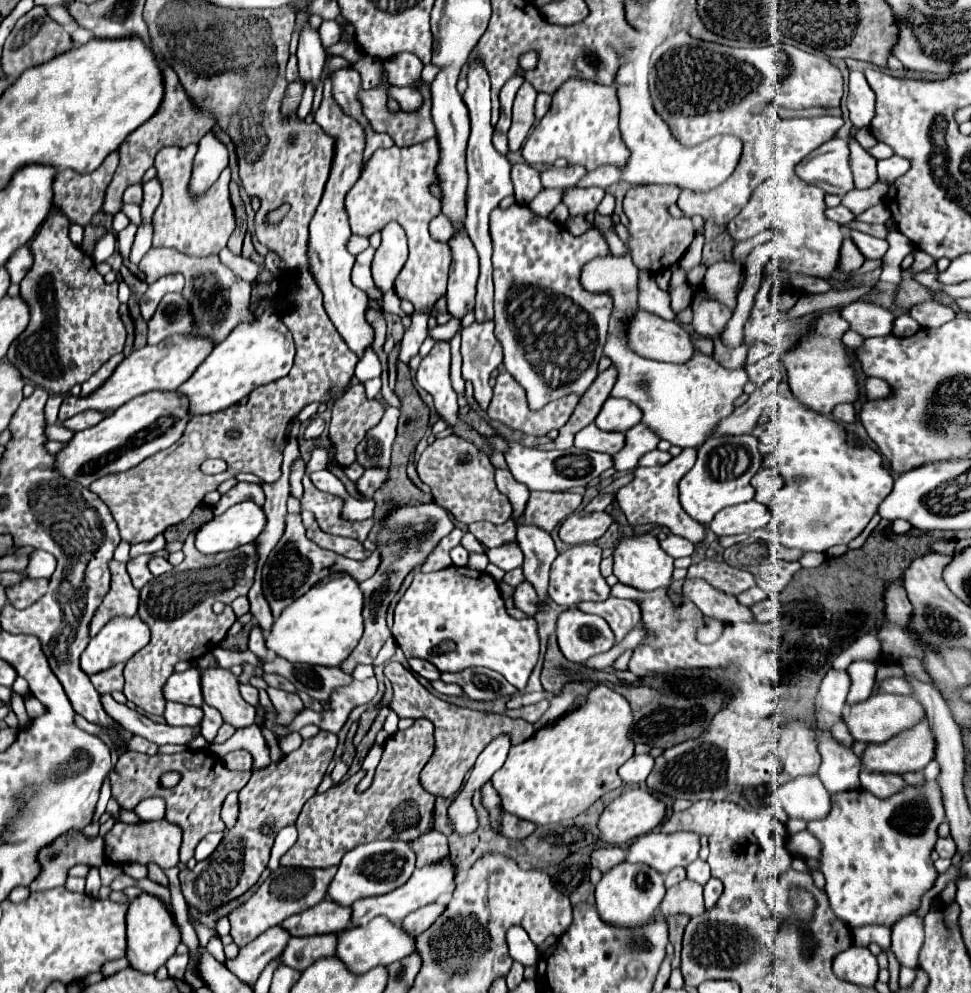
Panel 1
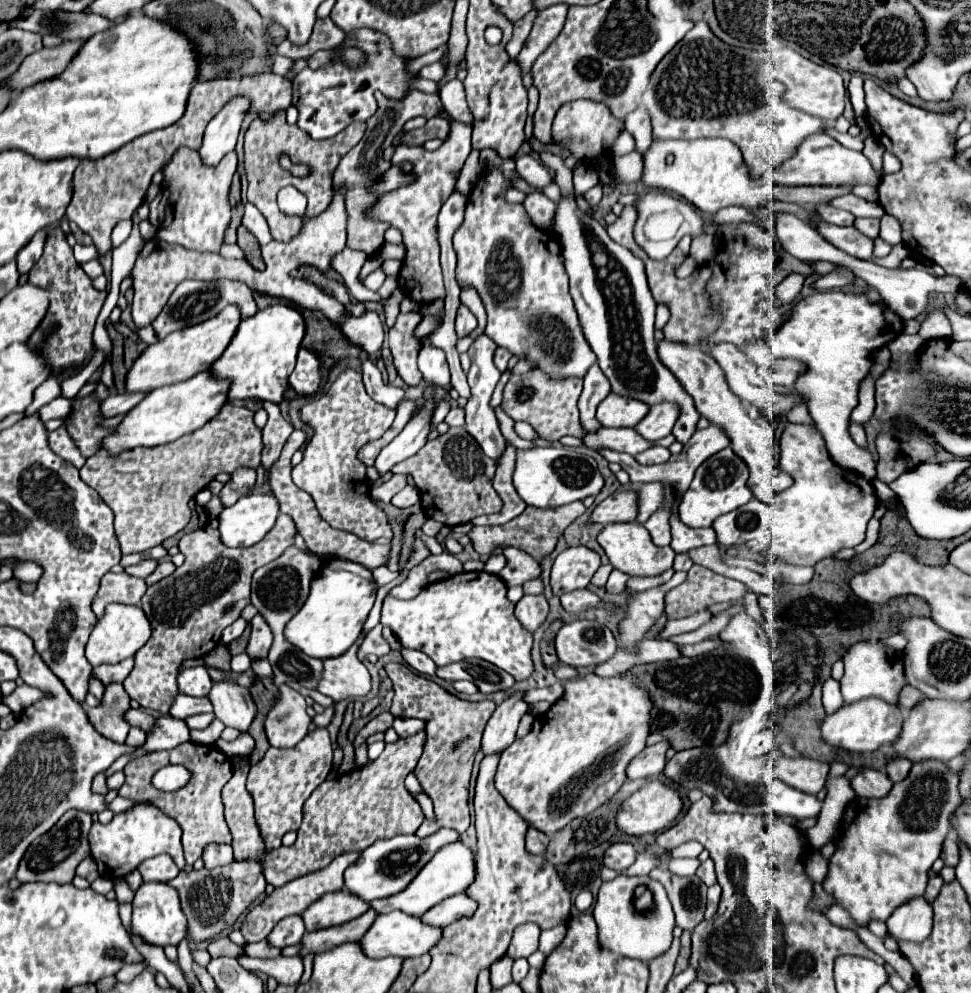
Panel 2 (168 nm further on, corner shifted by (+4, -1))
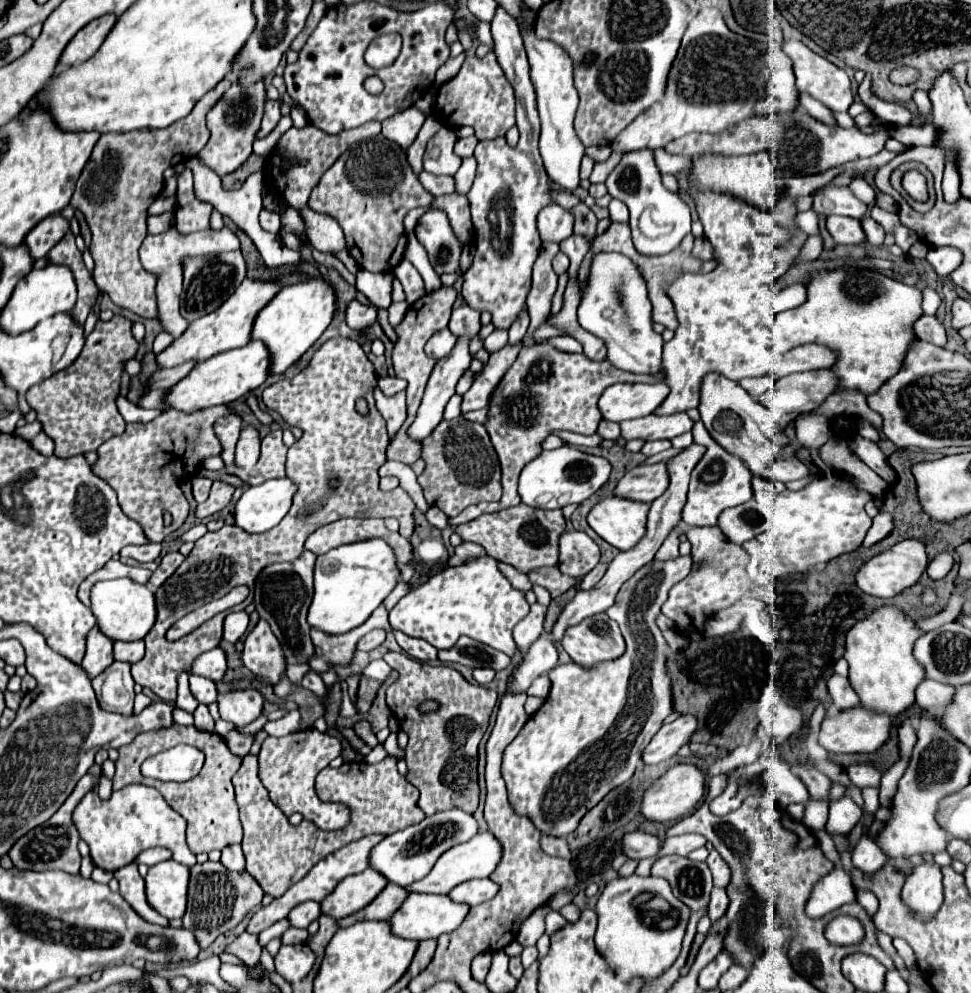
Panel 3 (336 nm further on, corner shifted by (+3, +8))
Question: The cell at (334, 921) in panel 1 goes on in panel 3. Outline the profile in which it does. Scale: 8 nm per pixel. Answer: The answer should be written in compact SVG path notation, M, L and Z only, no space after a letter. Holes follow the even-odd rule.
M365 869L363 873L345 877L333 895L325 897L321 903L323 915L333 915L335 919L349 917L351 913L367 907L387 885L385 875L375 869Z

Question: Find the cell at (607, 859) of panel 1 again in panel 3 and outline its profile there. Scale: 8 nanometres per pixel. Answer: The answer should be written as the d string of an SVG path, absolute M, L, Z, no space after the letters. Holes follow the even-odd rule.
M635 831L623 837L623 853L635 861L655 857L663 847L663 839L645 831Z

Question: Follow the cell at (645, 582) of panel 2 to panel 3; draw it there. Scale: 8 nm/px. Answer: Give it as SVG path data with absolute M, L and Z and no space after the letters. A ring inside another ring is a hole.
M675 525L673 531L667 535L665 543L661 545L661 549L657 551L655 559L673 559L673 557L677 557L677 555L679 555L679 543L681 543L679 537L681 537L681 535L685 535L683 525Z

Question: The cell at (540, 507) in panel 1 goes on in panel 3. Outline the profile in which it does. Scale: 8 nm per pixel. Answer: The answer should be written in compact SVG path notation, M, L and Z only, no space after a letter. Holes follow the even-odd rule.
M523 503L503 509L499 513L481 515L455 529L461 541L483 545L489 557L503 561L521 573L529 573L539 567L555 567L559 561L559 537L563 531L565 531L565 517L561 509L545 511Z

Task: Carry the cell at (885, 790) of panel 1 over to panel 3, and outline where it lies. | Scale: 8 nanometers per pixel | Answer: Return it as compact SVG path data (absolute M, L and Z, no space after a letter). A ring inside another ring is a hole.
M851 765L847 769L847 775L859 789L879 787L879 781L881 781L881 773L873 765Z

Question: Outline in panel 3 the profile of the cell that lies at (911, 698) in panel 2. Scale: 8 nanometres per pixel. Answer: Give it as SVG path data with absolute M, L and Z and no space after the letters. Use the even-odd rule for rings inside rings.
M925 679L925 683L917 687L917 705L923 711L939 711L953 701L953 695L955 695L955 687Z

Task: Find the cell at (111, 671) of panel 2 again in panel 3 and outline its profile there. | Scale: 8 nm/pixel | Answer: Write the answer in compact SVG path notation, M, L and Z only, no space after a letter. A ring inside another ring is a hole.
M143 639L137 641L117 641L115 643L115 659L117 661L127 661L127 663L137 663L145 653L145 643Z

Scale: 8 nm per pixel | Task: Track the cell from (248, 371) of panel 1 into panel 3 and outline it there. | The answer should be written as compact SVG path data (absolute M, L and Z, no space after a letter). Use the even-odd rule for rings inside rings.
M313 277L283 287L279 295L269 303L269 307L261 309L261 315L257 315L257 323L253 329L253 341L261 339L269 347L269 353L275 355L271 373L273 375L285 373L285 369L291 367L323 335L323 331L335 319L335 313L337 313L335 289L325 277Z

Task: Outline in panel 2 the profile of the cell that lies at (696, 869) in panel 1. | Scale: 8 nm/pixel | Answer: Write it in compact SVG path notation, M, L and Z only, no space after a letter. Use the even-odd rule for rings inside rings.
M710 858L698 866L698 870L696 870L696 876L698 876L698 878L700 878L700 880L706 884L706 886L712 886L712 884L716 882L714 864L712 864L712 860L710 860Z

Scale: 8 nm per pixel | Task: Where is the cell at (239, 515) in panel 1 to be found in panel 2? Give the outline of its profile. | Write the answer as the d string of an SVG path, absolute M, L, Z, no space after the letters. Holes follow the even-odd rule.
M252 494L240 498L234 506L222 510L220 514L220 540L222 544L252 546L264 538L264 534L274 526L278 516L278 500L274 496Z

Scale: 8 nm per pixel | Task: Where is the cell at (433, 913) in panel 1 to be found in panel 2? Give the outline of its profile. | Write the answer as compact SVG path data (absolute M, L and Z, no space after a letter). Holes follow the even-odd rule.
M456 894L456 896L450 896L448 900L442 900L440 904L432 906L428 912L424 912L420 916L420 920L428 926L444 928L458 918L470 916L474 910L476 910L476 902L472 898L468 898L466 894Z

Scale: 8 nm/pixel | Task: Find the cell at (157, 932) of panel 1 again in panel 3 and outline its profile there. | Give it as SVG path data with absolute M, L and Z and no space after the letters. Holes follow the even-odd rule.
M167 859L149 869L147 877L147 899L167 919L181 919L187 905L187 885L189 885L189 867Z

